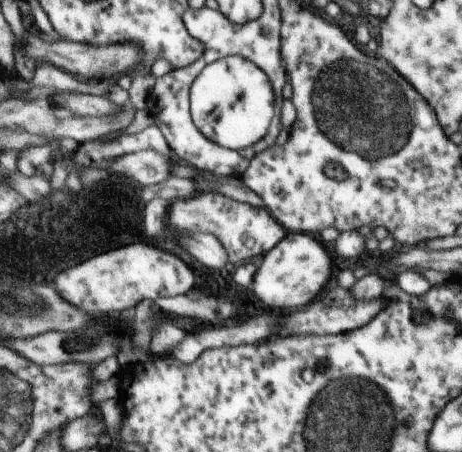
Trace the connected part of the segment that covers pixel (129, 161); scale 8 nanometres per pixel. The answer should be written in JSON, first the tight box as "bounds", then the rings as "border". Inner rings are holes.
{"bounds":[110,151,171,186],"border":[[[137,151],[117,159],[111,165],[110,173],[121,173],[133,181],[145,186],[161,185],[165,179],[171,179],[171,157],[159,151]]]}

